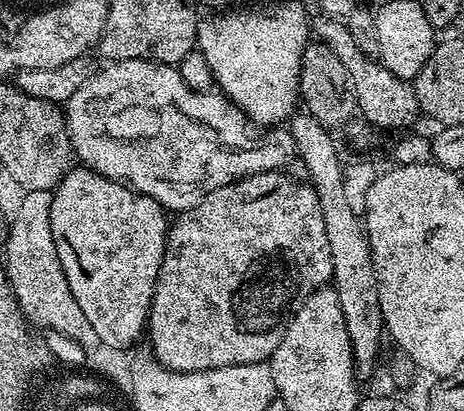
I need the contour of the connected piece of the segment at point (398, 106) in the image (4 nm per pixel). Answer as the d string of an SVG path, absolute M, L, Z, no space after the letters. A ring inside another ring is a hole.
M322 18L319 24L317 21L316 36L321 43L333 50L340 58L340 62L344 62L344 68L348 70L354 83L358 112L369 125L376 128L377 126L380 128L406 128L409 124L420 120L420 109L413 83L392 74L392 70L388 70L377 59L364 55L356 38L350 33L349 27L341 19Z

